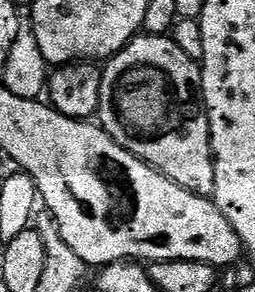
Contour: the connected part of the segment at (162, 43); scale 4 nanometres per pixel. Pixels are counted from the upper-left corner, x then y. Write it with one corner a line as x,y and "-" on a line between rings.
137,34
120,52
103,65
102,98
98,123
112,135
130,154
144,160
162,175
170,177
175,184
199,196
211,197
214,190
214,162
212,156
212,135
208,111
204,108
202,90
202,68
191,60
172,40
171,35
149,36

